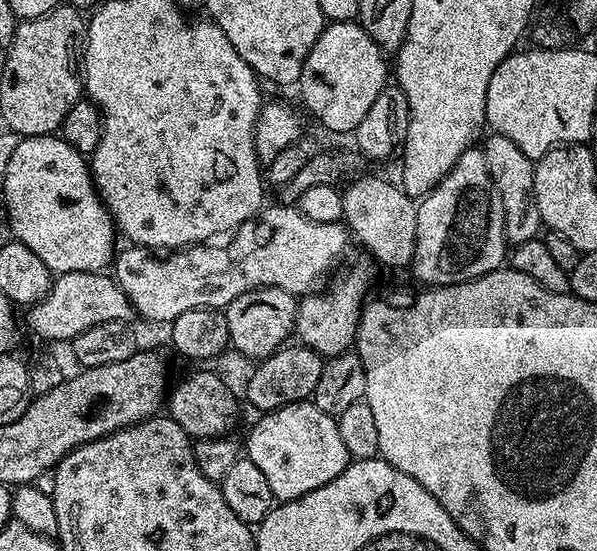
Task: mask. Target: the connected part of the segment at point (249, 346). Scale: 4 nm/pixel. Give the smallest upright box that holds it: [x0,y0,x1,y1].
[223,287,298,357]

